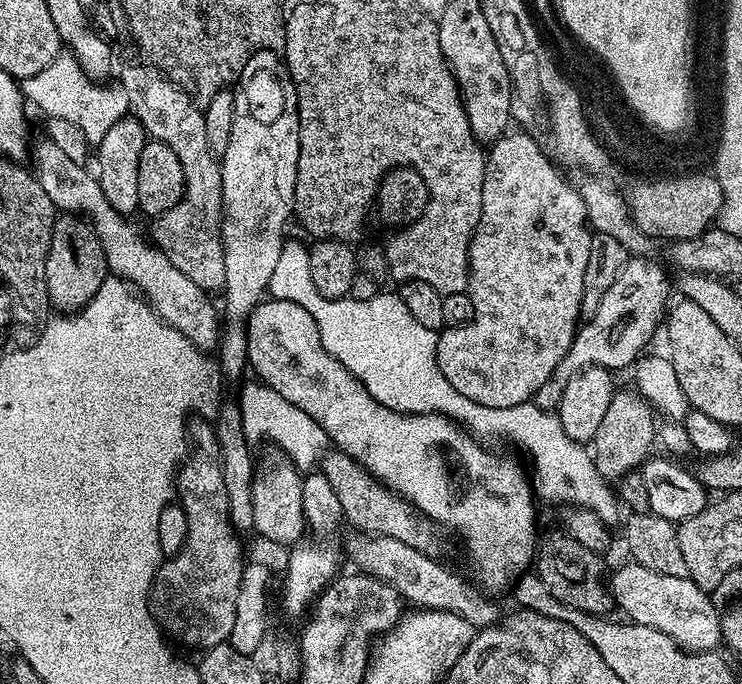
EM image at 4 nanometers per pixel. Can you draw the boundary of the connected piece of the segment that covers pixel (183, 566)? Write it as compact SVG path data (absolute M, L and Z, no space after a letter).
M196 423L200 424L190 428L194 447L185 455L184 463L176 473L178 503L186 514L188 527L186 542L182 550L167 557L156 572L150 607L157 624L169 637L172 635L188 648L207 650L227 644L230 630L234 630L234 613L238 607L238 590L246 557L238 531L231 522L216 433L211 423Z

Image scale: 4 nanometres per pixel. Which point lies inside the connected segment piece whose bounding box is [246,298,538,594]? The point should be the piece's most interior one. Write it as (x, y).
(490, 506)

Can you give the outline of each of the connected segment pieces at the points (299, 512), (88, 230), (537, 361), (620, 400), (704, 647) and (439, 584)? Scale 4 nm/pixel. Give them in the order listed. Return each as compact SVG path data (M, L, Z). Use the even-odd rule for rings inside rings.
M279 450L259 461L253 478L253 529L255 534L265 536L276 544L292 546L305 535L304 511L302 510L302 486L304 485L301 473L295 464Z
M76 214L57 215L50 238L50 254L46 254L46 290L49 305L57 313L75 314L92 301L94 294L98 294L104 279L106 279L104 251L100 239L94 234L92 225L88 223L87 219Z
M509 131L487 149L484 161L484 181L482 182L482 210L478 218L476 233L468 247L468 286L466 297L472 303L472 321L461 328L445 327L436 341L436 361L438 370L470 402L478 402L491 408L509 408L519 404L527 404L535 397L537 390L554 374L558 362L566 358L566 350L570 350L570 342L574 342L576 329L581 323L580 307L582 306L582 278L586 278L586 262L590 262L590 242L594 235L586 214L586 206L582 202L577 185L567 184L560 177L561 169L540 149L538 142L526 132Z
M618 390L610 402L598 434L590 441L598 474L607 482L619 482L627 472L635 472L649 459L652 444L657 443L658 420L651 405L636 390Z
M635 562L627 563L613 576L611 573L610 595L615 607L621 608L629 621L660 630L690 653L711 652L721 647L720 615L709 593L703 592L687 576L674 578L670 574L658 574Z
M352 534L348 540L348 554L346 556L352 559L352 568L364 573L365 576L373 576L382 582L386 582L400 595L405 601L408 600L409 605L421 608L434 608L443 612L453 612L462 618L466 618L466 622L472 624L473 629L488 628L492 624L497 623L501 619L500 612L496 609L495 599L489 598L483 591L477 590L471 583L463 584L454 573L448 568L443 568L441 562L435 556L427 556L420 553L412 546L406 546L405 543L395 540L395 538L377 536L375 538L365 538L360 534Z

